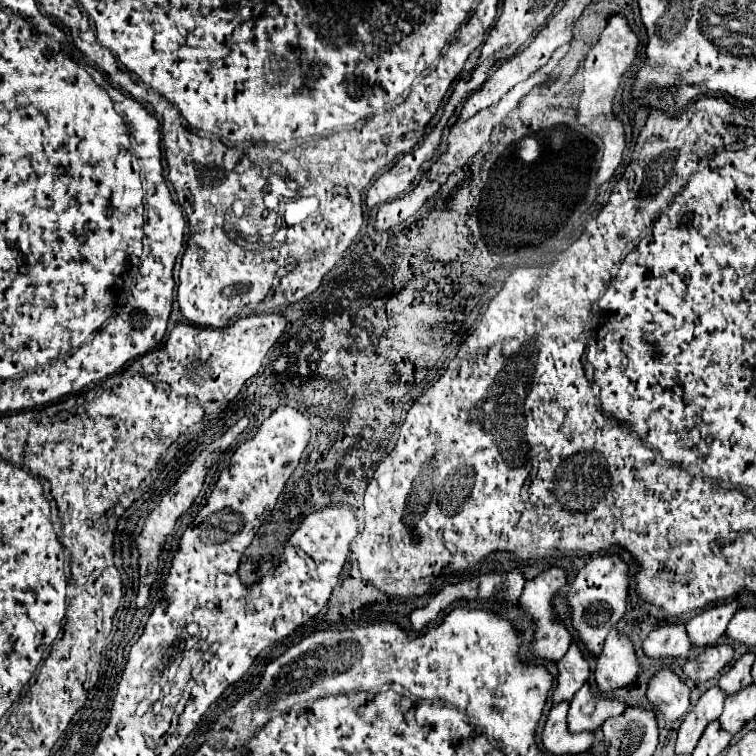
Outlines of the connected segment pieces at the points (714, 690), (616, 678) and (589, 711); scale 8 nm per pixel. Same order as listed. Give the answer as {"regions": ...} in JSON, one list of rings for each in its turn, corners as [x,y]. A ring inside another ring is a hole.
{"regions":[[[[711,687],[709,691],[705,691],[701,695],[697,705],[683,717],[683,723],[679,727],[675,755],[683,755],[683,753],[691,755],[693,753],[705,727],[711,721],[719,719],[721,711],[723,711],[723,701],[725,701],[725,695],[723,695],[723,691],[719,691],[719,687]]],[[[611,629],[603,643],[603,651],[597,657],[597,689],[601,693],[615,693],[619,689],[629,687],[637,679],[637,673],[639,663],[629,637],[619,635],[617,629]]],[[[583,685],[571,701],[567,713],[567,727],[573,735],[583,731],[593,733],[605,723],[605,719],[617,717],[623,711],[625,711],[625,703],[613,699],[595,699],[589,691],[589,685]]]]}

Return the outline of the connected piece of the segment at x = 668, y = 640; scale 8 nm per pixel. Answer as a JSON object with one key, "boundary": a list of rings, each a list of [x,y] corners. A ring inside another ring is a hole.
{"boundary":[[[685,621],[657,627],[643,643],[643,653],[651,659],[681,659],[687,657],[691,645],[685,631]]]}

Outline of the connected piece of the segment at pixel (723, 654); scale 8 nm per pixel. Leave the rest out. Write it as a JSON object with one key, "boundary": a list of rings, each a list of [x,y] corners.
{"boundary":[[[715,645],[697,655],[697,659],[685,663],[683,671],[693,683],[705,683],[711,681],[725,665],[729,665],[731,659],[733,659],[731,645]]]}

